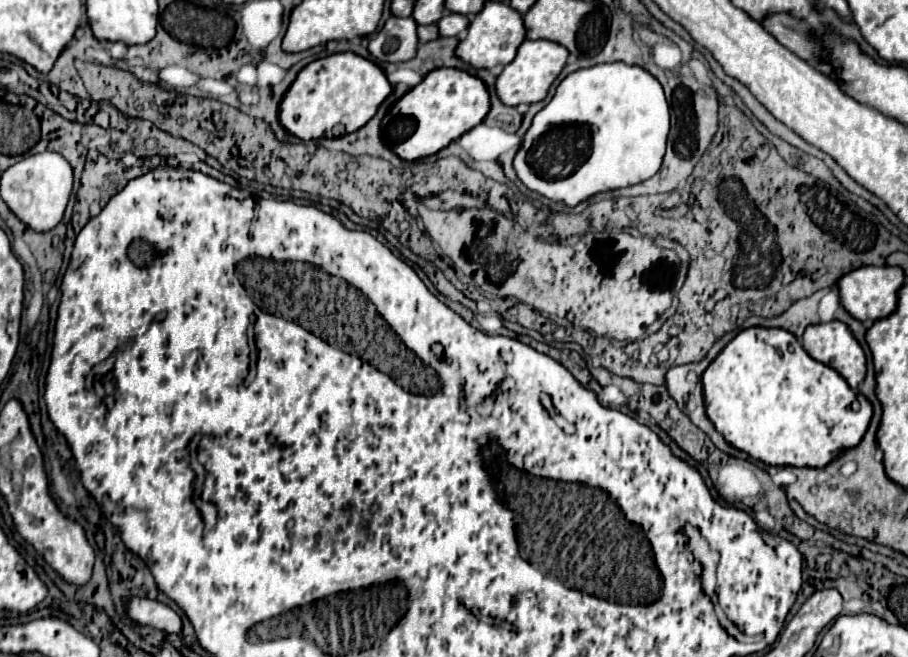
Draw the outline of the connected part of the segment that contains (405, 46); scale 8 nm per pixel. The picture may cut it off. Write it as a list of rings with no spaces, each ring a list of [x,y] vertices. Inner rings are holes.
[[[391,16],[379,34],[369,40],[369,54],[377,62],[405,62],[417,52],[417,22]]]

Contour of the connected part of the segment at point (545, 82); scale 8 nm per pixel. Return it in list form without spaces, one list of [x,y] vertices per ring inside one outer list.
[[[525,40],[519,50],[517,56],[511,64],[507,64],[503,68],[503,72],[497,76],[495,80],[495,90],[497,96],[503,104],[507,106],[517,106],[517,104],[533,104],[539,102],[547,96],[549,86],[553,84],[553,80],[559,76],[565,60],[567,60],[567,50],[557,44],[557,42],[549,42],[549,40]]]

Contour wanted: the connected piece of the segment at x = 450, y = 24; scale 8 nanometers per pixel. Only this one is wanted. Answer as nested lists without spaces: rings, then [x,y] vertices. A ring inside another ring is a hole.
[[[445,12],[443,18],[437,22],[437,28],[439,28],[441,36],[457,36],[467,26],[469,26],[469,18],[467,16],[463,18],[461,14],[453,14],[453,12]]]

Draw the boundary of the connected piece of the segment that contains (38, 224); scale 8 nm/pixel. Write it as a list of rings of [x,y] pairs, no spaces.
[[[43,152],[27,156],[3,172],[1,178],[1,198],[11,208],[11,212],[37,232],[47,232],[55,228],[65,214],[69,196],[73,188],[71,164],[57,152]]]

